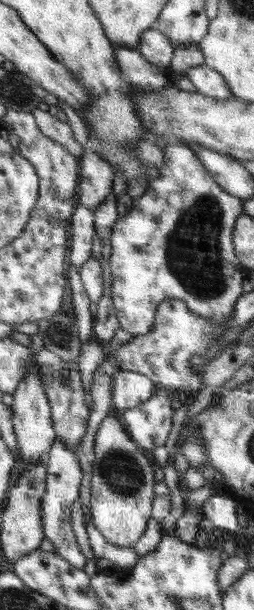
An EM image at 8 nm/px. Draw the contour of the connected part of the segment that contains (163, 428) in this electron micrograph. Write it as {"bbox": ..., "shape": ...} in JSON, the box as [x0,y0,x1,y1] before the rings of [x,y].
{"bbox":[125,393,172,450],"shape":[[[156,393],[140,406],[125,411],[130,437],[147,450],[163,446],[172,428],[171,404],[169,397]]]}

